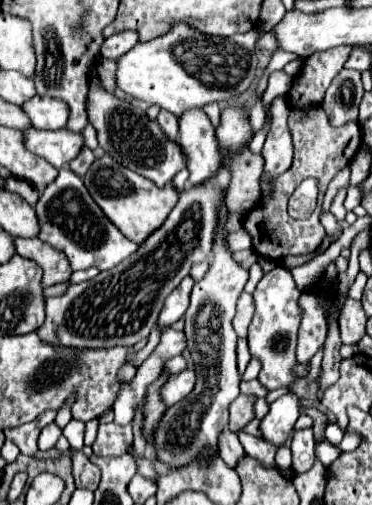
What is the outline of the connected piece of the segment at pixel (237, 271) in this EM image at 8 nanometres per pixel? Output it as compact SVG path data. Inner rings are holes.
M222 200L218 208L218 228L214 232L214 248L212 248L212 260L206 276L194 284L190 306L184 314L186 318L186 338L188 338L188 350L194 360L194 368L198 372L198 382L190 396L186 396L182 402L168 408L162 422L156 428L154 434L154 448L156 458L170 468L180 468L194 458L198 458L202 448L216 450L218 434L228 424L228 406L230 402L240 394L240 374L236 368L236 332L232 328L232 318L236 312L236 302L240 294L244 292L244 286L248 282L248 270L242 268L234 258L232 252L226 246L226 218L230 210L226 206L226 200Z

